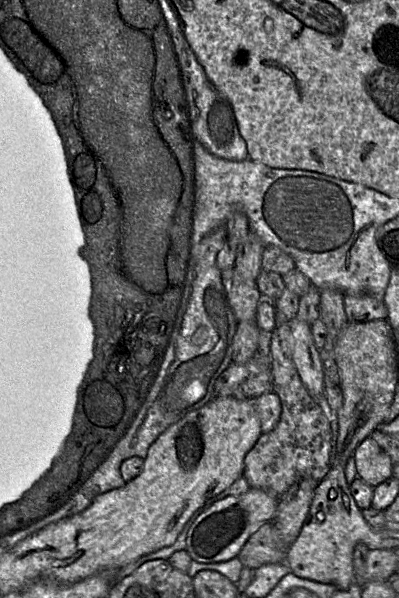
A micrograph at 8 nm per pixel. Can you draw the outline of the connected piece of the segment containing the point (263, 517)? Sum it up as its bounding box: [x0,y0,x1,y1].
[185,488,279,563]

